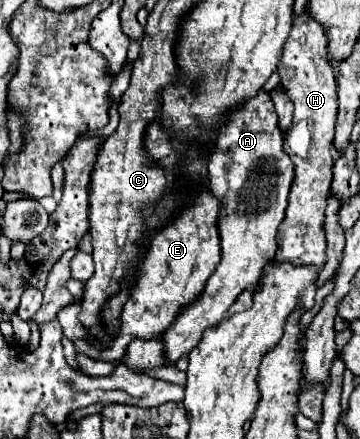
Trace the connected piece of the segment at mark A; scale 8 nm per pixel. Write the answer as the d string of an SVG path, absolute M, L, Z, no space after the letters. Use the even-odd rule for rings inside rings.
M260 91L254 99L232 111L228 123L220 127L218 147L210 157L210 191L222 203L218 213L218 233L222 259L216 271L210 275L204 293L186 307L164 333L166 339L166 365L190 353L202 339L204 331L226 317L228 307L236 297L256 287L264 265L274 257L278 243L276 233L286 213L288 191L294 179L294 167L290 157L282 149L282 131L278 127L278 115L270 93Z

